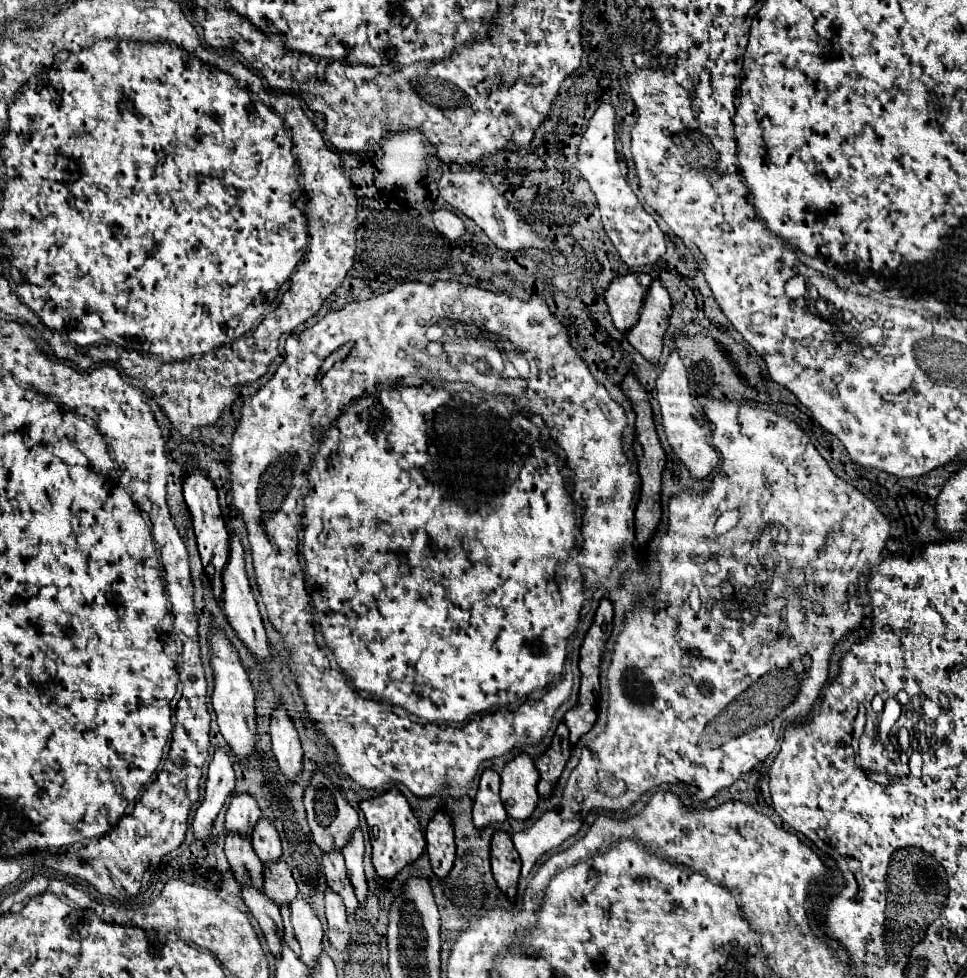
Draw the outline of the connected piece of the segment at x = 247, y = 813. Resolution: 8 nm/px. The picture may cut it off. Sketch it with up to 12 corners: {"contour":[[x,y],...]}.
{"contour":[[248,792],[236,794],[226,812],[226,828],[250,836],[262,816]]}

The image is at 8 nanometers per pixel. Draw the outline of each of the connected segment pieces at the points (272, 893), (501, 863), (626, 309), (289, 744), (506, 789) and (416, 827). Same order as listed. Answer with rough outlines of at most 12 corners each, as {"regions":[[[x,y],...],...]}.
{"regions":[[[284,858],[264,866],[264,892],[278,904],[296,898]],[[510,834],[492,836],[492,872],[498,888],[514,900],[520,858]],[[650,274],[616,276],[606,304],[620,332],[638,320]],[[282,704],[272,712],[272,750],[282,774],[296,780],[302,748]],[[518,754],[502,772],[506,812],[526,820],[538,796],[538,770]],[[398,788],[360,802],[372,862],[394,878],[426,848]]]}

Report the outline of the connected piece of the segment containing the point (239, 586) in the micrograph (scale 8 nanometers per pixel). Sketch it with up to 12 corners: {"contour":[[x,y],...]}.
{"contour":[[230,532],[224,612],[254,658],[268,658],[240,536]]}

